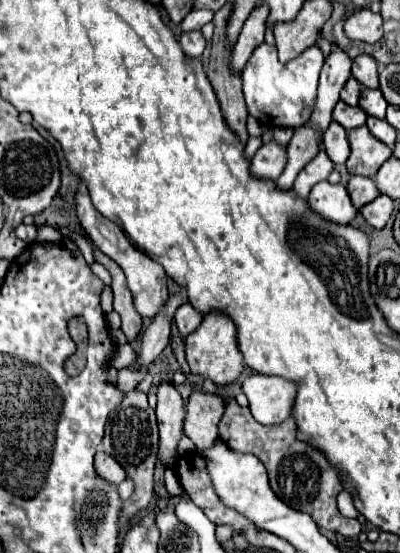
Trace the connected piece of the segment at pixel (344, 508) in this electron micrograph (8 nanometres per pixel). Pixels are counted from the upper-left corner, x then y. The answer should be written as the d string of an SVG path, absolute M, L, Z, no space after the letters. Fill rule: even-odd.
M343 490L337 497L337 507L340 513L347 517L356 519L359 515L359 512L356 510L352 495L350 492Z

